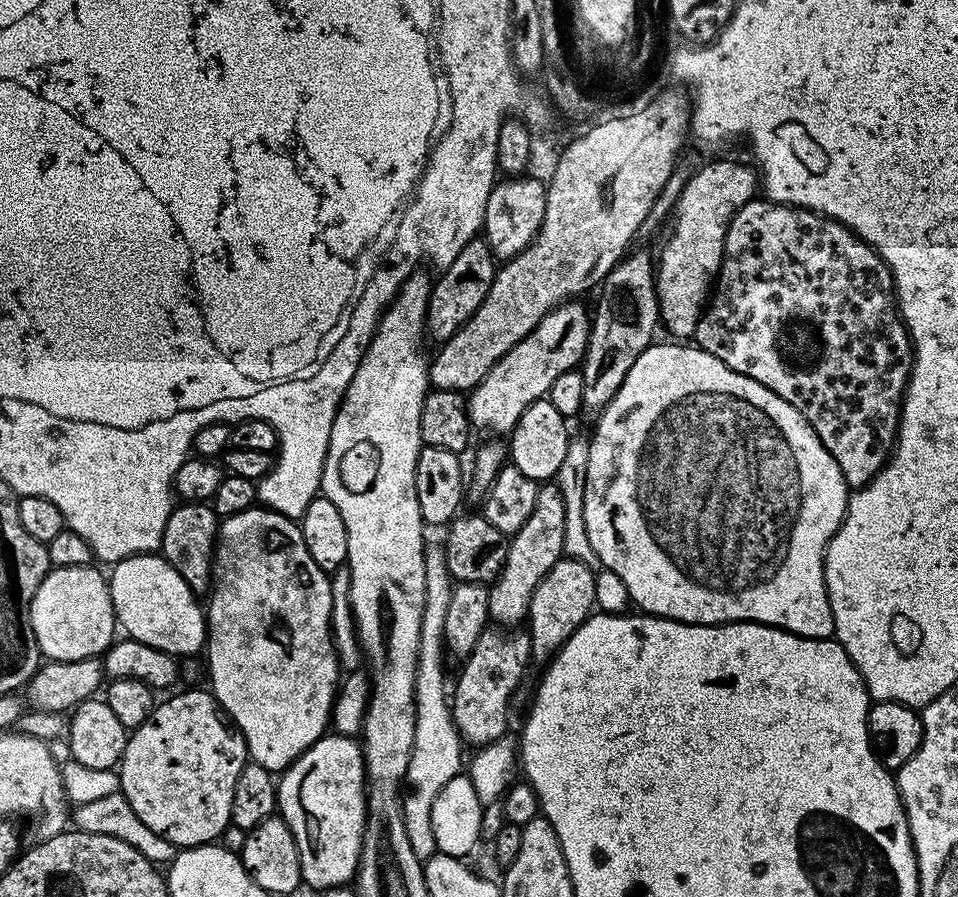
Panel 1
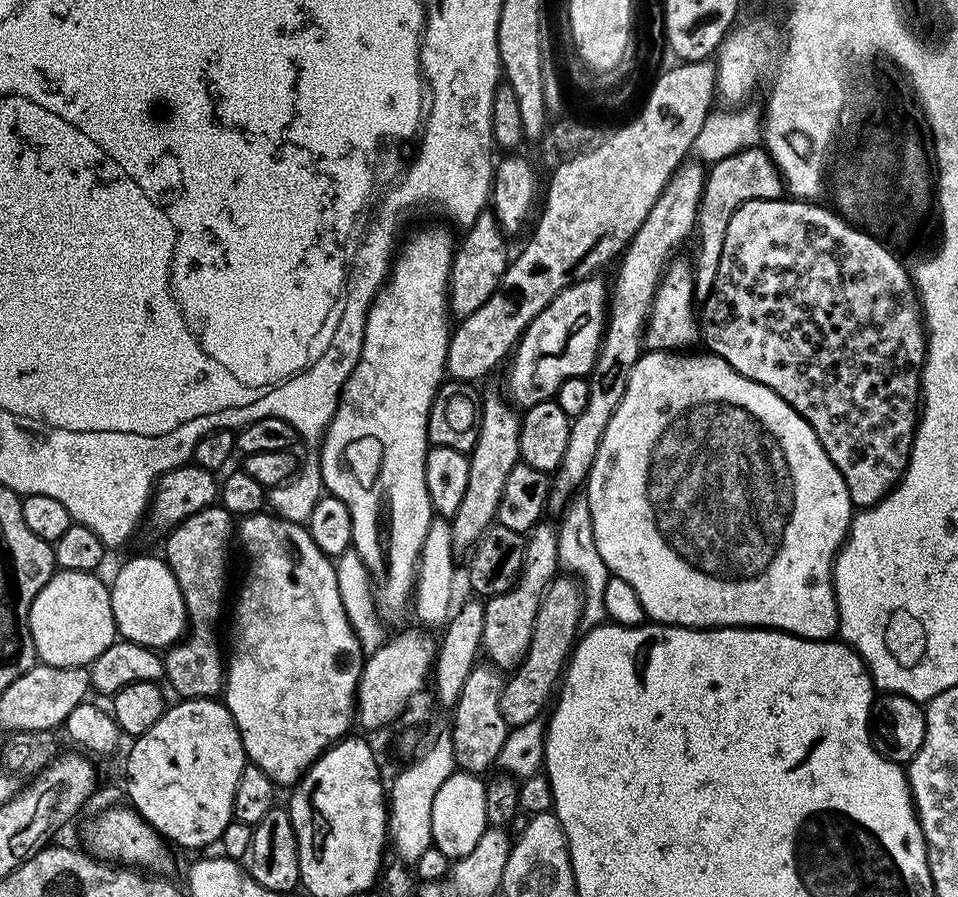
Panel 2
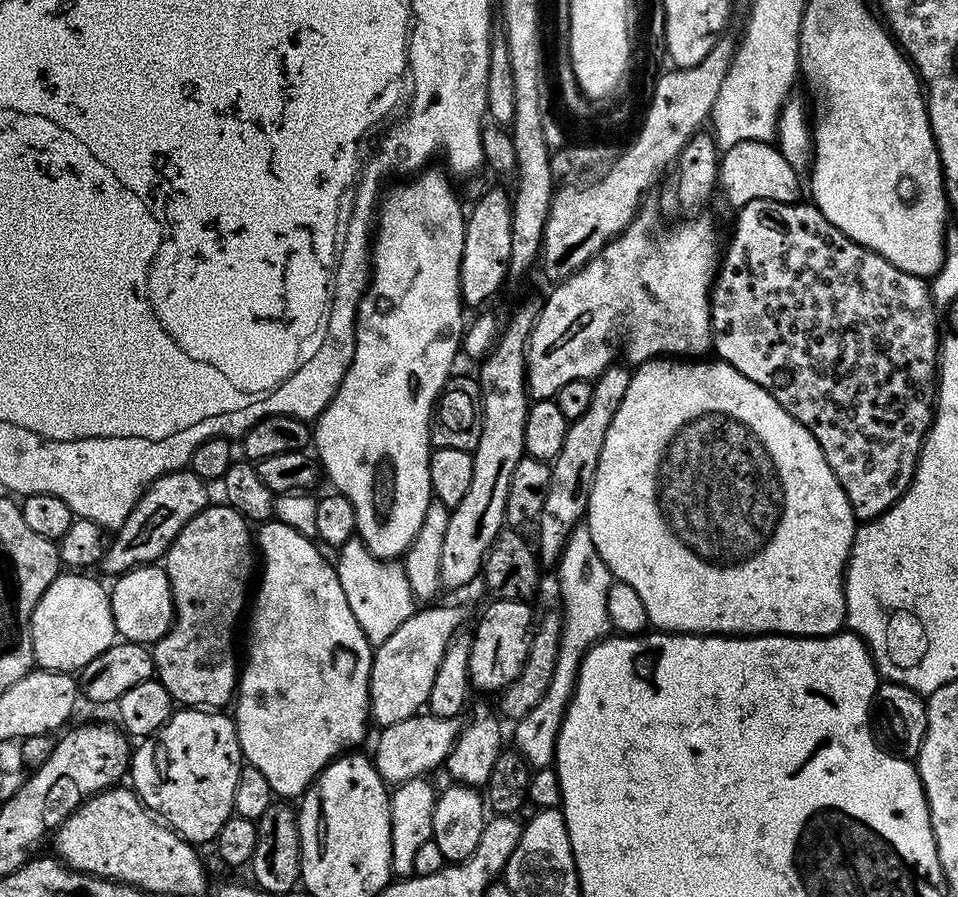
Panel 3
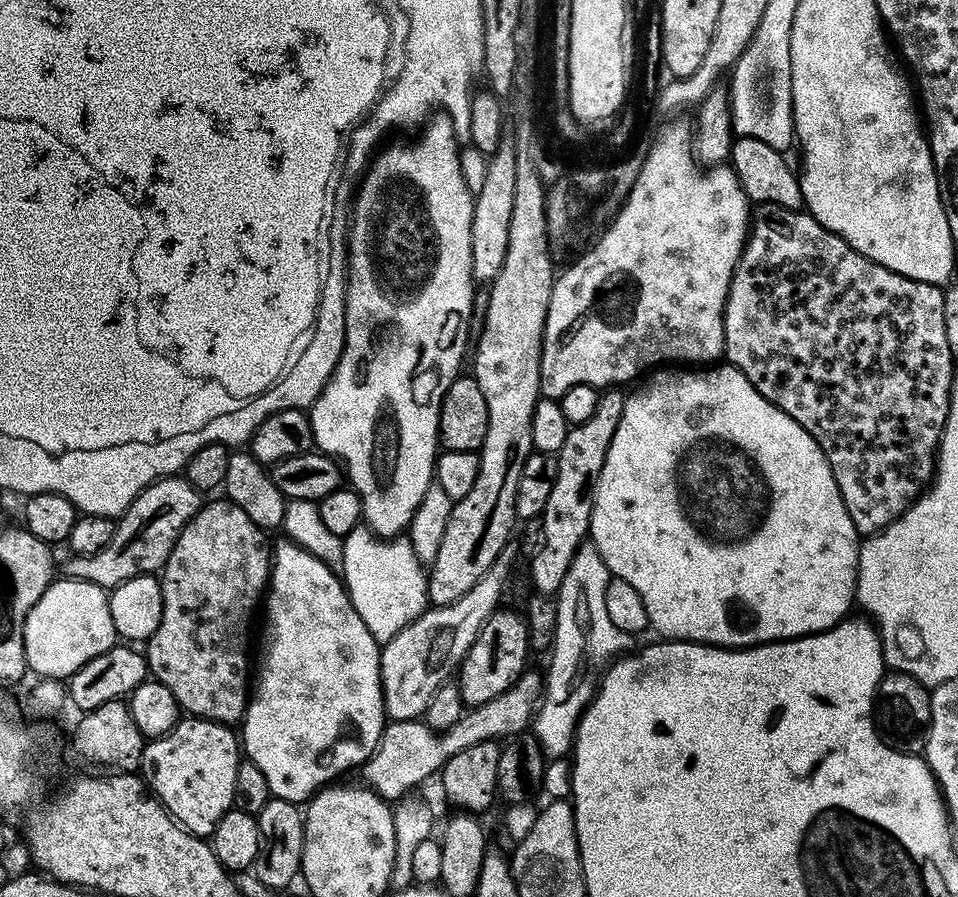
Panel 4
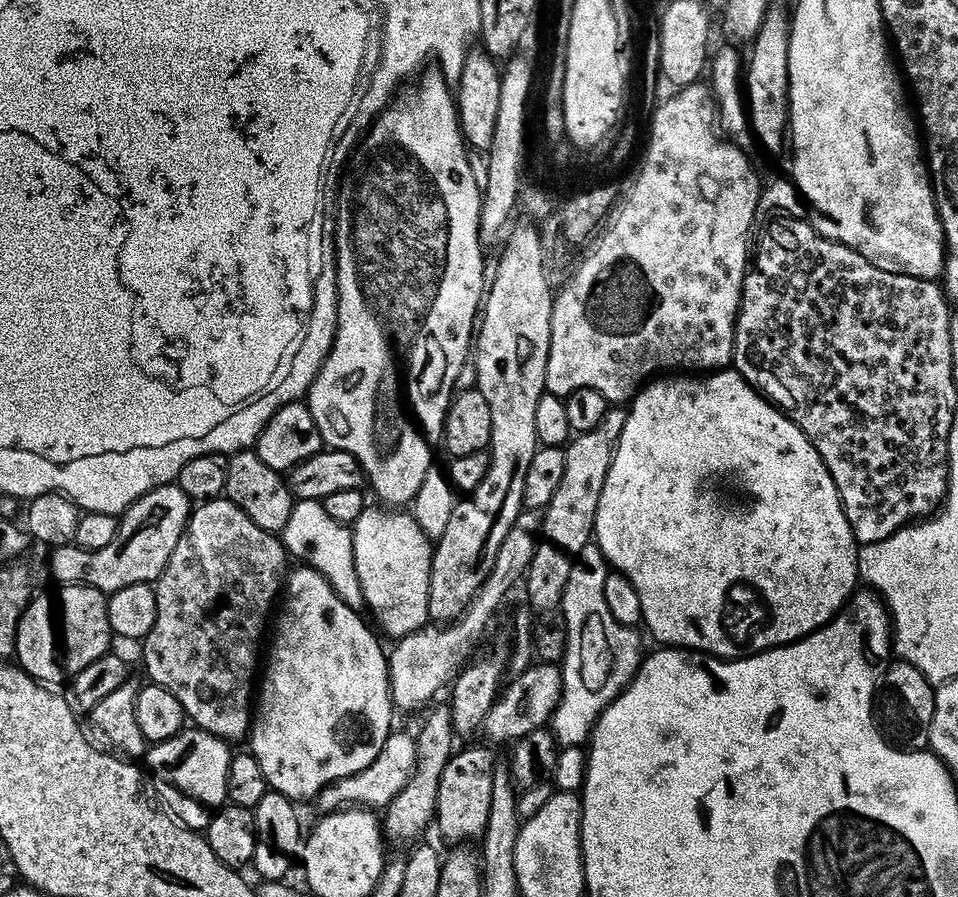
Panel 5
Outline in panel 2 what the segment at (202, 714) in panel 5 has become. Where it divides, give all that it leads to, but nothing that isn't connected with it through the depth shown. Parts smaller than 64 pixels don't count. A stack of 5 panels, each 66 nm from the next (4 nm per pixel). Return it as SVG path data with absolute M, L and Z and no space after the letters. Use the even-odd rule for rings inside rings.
M222 506L203 508L167 533L165 540L168 541L162 559L177 579L188 619L183 637L163 653L164 680L169 689L177 692L177 697L216 698L224 691L226 656L223 651L220 653L215 624L224 612L224 595L228 592L228 547L234 544L234 517Z

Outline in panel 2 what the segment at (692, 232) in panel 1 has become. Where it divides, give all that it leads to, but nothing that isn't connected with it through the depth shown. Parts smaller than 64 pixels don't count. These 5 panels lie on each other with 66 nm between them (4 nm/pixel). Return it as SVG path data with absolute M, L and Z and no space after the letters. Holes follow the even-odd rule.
M760 146L747 148L738 154L730 154L730 158L722 158L717 164L711 165L707 173L698 217L700 241L696 244L696 260L694 259L696 292L700 294L712 291L712 283L718 274L718 258L722 258L722 242L726 238L726 226L730 226L734 210L738 210L751 200L781 199L786 192L784 178L776 169L776 163L773 162L769 152Z

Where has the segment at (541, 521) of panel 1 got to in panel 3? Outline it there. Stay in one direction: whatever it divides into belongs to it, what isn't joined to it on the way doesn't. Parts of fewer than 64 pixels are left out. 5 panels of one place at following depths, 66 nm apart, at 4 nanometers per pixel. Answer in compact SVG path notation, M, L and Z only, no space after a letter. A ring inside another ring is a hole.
M496 598L493 604L485 606L476 629L470 632L472 646L468 683L475 691L477 688L480 692L499 693L522 674L534 631L531 607L531 603L509 598Z

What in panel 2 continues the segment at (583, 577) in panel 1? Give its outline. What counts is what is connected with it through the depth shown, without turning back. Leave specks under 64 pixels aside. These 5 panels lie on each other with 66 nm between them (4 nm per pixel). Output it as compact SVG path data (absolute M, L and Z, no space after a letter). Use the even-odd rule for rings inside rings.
M566 574L559 575L542 595L538 615L534 620L534 634L524 660L505 681L499 696L502 718L513 729L539 719L547 709L563 671L567 665L582 626L584 610L583 589ZM578 628L580 629L578 630Z

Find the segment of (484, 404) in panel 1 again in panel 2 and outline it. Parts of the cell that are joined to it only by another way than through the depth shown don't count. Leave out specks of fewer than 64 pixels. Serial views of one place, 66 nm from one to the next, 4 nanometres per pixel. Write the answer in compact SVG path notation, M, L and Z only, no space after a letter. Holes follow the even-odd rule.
M589 278L562 289L552 299L550 306L546 306L546 310L542 310L542 314L530 322L520 343L511 353L507 365L511 399L521 409L527 410L538 402L553 399L566 378L587 377L596 361L605 323L605 281L603 284L600 278Z

